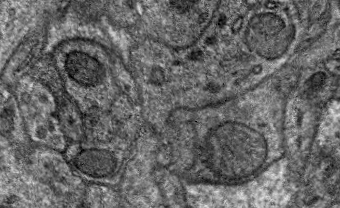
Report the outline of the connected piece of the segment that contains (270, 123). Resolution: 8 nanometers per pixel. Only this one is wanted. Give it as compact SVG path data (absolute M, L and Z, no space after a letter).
M268 78L241 95L195 110L191 121L196 131L195 159L191 168L181 176L184 181L236 185L253 179L271 163L284 156L285 98Z

